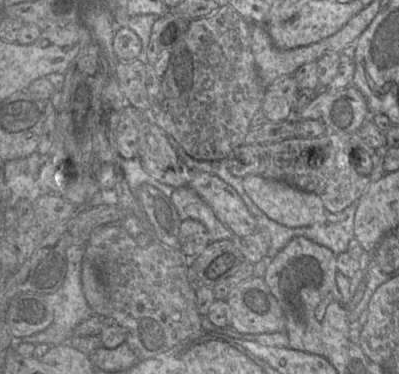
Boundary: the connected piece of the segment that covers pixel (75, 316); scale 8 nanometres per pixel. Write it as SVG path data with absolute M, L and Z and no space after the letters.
M72 247L66 252L67 256L67 274L62 286L52 294L42 295L44 300L50 305L53 310L53 323L44 331L26 336L17 340L19 343L29 344L47 344L49 347L68 342L71 338L74 329L83 321L94 316L95 313L88 305L87 300L82 290L81 268L85 258L85 247Z

